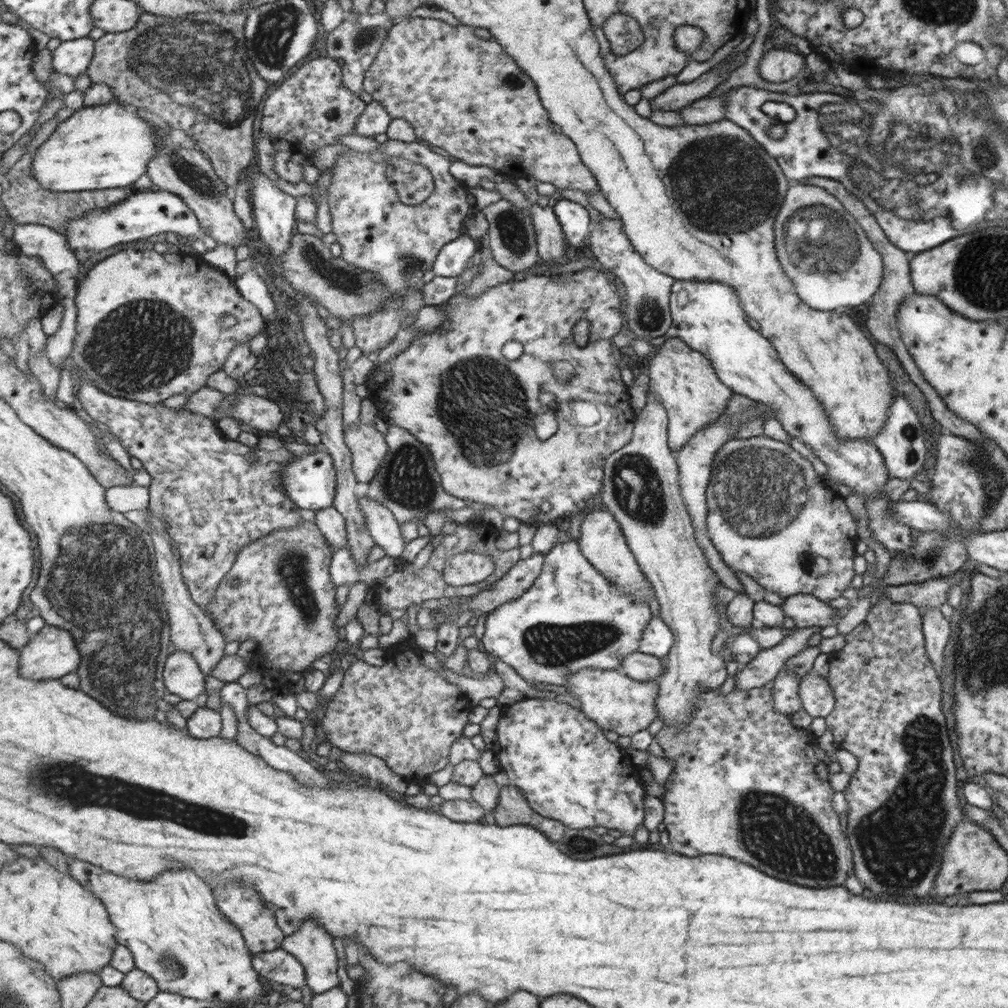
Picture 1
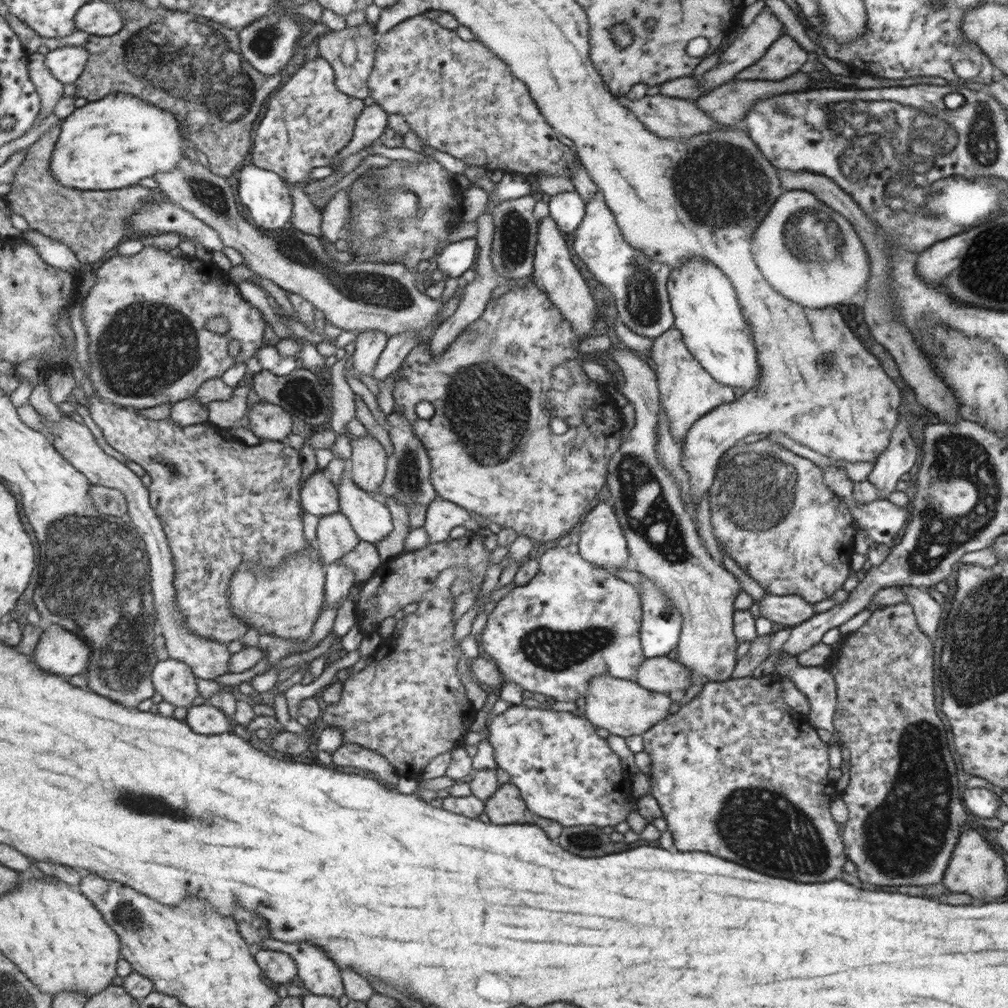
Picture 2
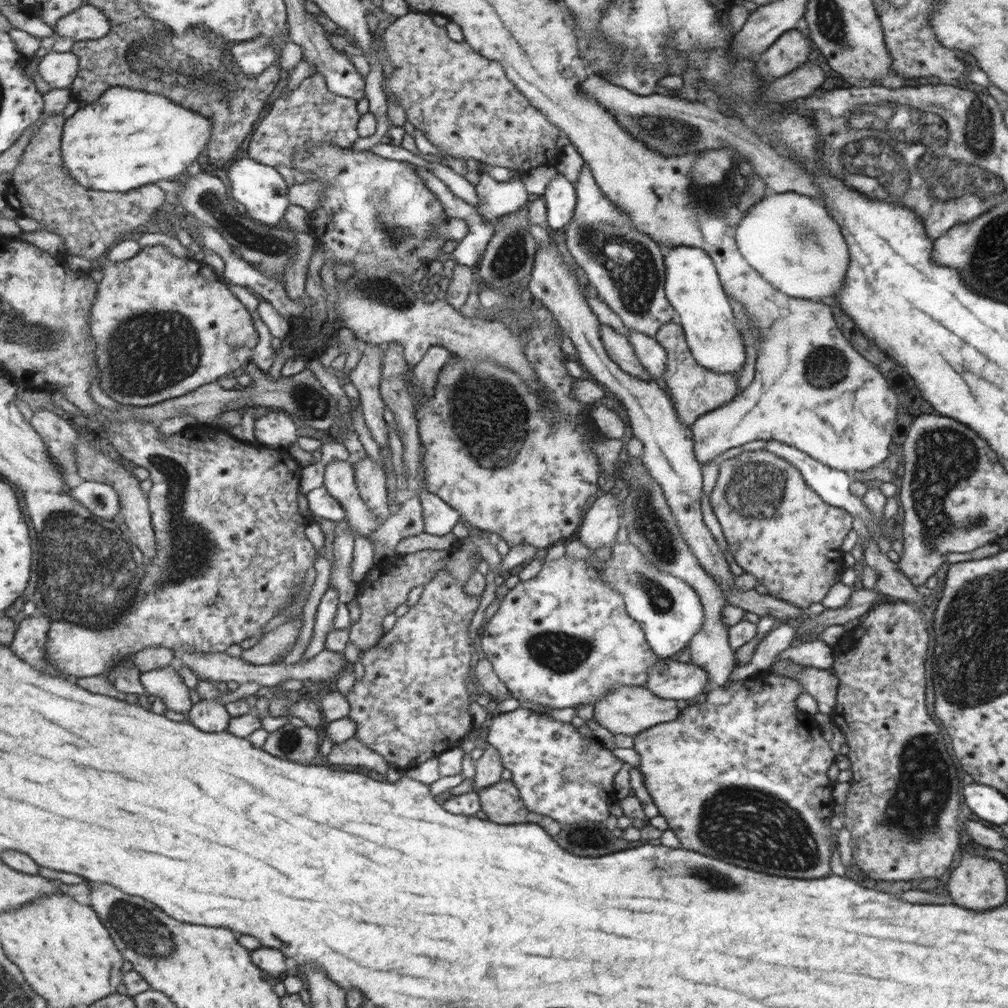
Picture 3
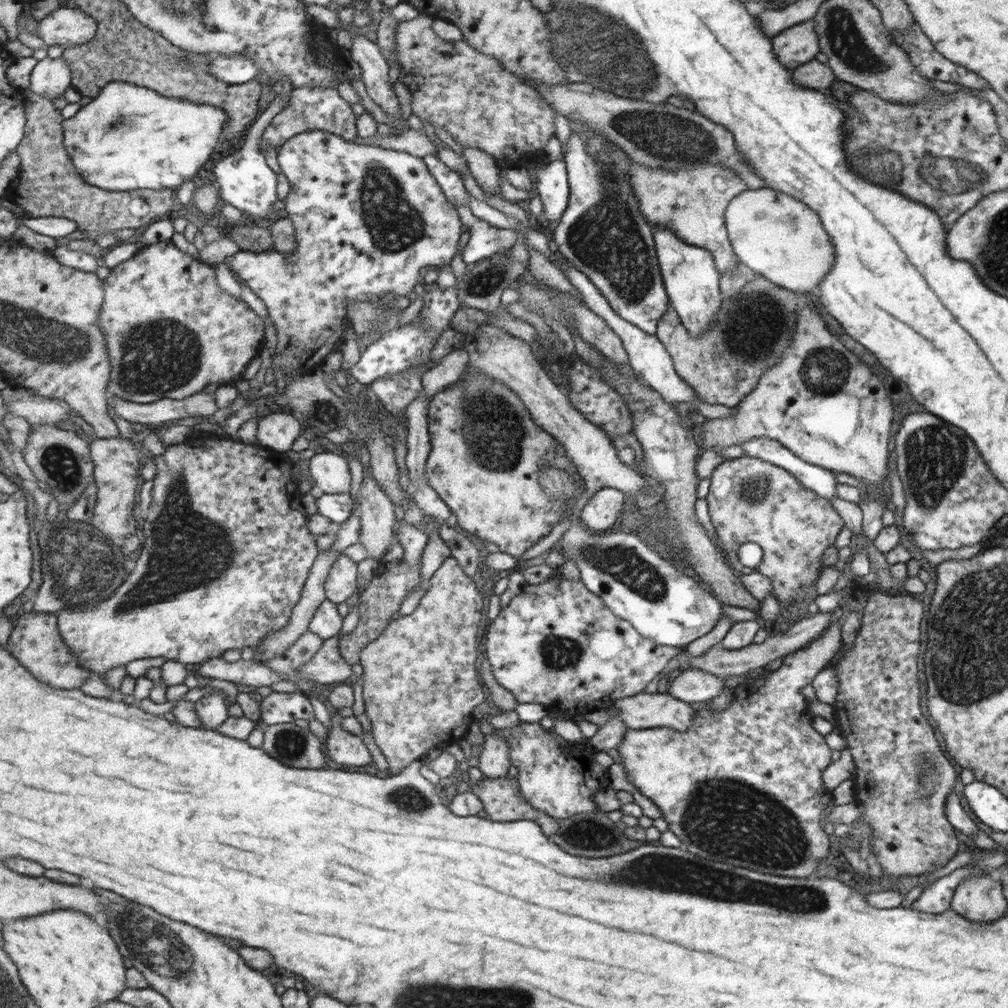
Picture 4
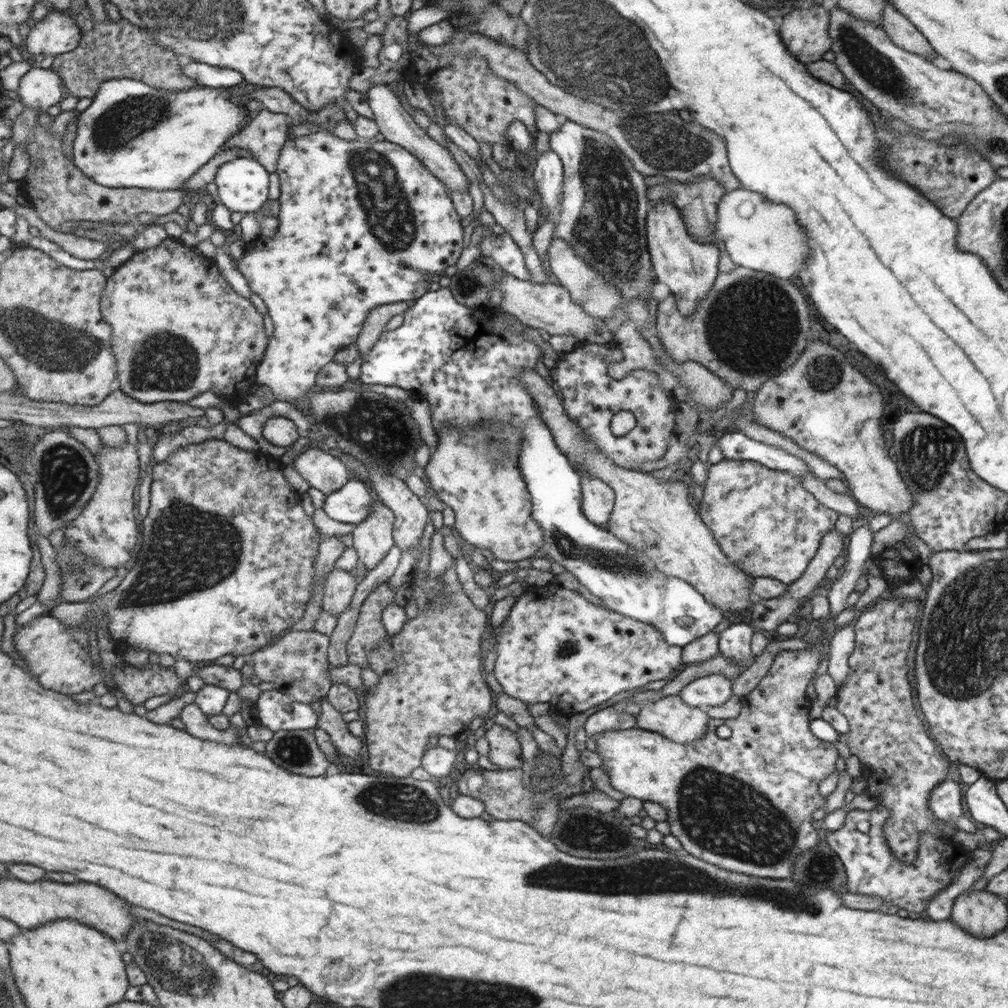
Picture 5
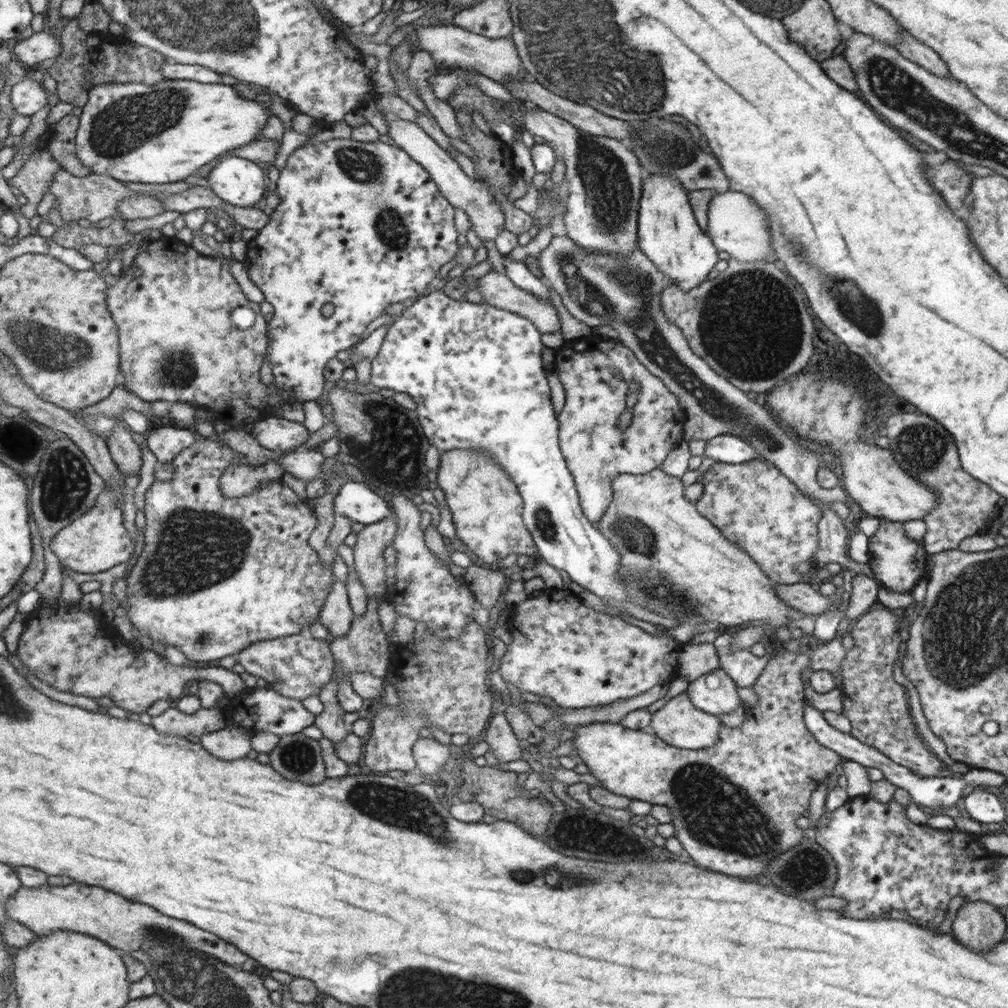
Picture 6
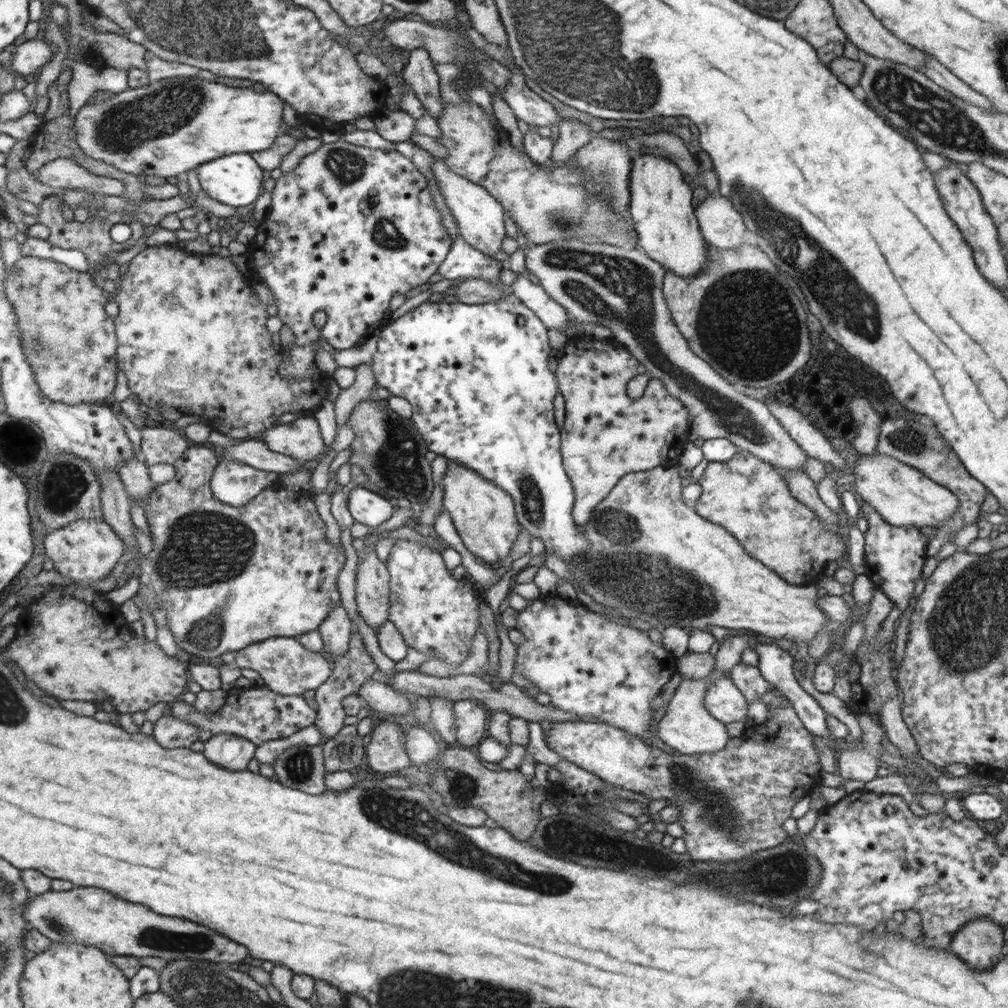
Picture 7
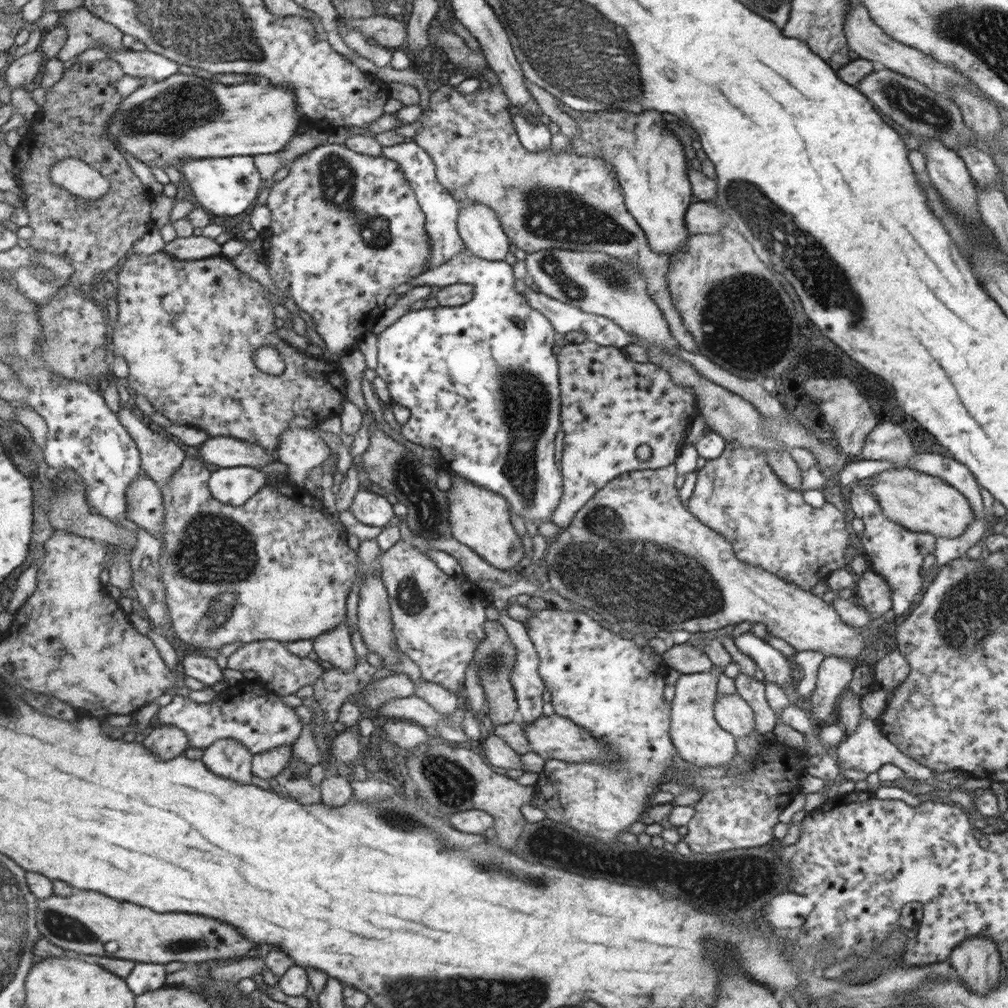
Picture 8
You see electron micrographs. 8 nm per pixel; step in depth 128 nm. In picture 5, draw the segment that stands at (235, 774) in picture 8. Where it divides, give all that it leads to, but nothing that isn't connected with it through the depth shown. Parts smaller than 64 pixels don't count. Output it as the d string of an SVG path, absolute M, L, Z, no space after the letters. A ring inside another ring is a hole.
M196 701L183 708L180 720L184 723L187 732L192 736L198 737L205 741L213 741L227 745L241 745L241 731L247 728L247 722L239 713L230 717L231 730L219 730L209 723L209 718L205 715Z

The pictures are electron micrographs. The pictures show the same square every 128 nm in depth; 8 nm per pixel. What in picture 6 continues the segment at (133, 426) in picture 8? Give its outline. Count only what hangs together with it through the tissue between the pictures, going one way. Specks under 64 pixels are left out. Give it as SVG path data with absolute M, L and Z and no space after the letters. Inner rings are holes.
M169 421L168 426L151 431L145 441L157 463L171 463L183 449L200 439L192 427L181 427Z

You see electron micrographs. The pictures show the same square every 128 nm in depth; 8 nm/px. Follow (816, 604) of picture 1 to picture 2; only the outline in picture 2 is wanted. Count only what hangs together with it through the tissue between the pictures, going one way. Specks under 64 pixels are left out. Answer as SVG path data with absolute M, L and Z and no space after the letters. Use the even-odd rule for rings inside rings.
M765 593L753 603L757 605L760 617L771 623L783 624L785 627L805 623L815 614L813 604L809 604L798 595L779 596Z

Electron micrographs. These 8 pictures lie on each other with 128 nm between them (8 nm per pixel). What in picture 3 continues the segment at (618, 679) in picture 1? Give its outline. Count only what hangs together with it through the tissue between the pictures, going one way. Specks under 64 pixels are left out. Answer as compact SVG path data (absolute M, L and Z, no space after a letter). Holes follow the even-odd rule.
M620 684L606 692L599 699L599 703L593 705L593 720L591 722L603 727L612 735L623 734L633 737L638 735L639 732L646 731L660 723L677 719L681 706L676 700L659 697L645 687L623 686Z

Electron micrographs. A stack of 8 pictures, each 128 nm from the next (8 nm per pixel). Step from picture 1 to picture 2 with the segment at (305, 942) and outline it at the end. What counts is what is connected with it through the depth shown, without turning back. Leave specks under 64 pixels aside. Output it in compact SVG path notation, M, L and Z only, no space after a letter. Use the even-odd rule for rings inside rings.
M265 938L265 940L261 940L261 942L255 944L260 947L259 949L275 950L290 954L291 958L295 960L297 976L303 983L303 989L305 991L316 994L317 996L332 996L333 998L341 998L343 993L346 992L342 969L339 970L337 964L325 952L321 952L321 948L317 948L313 944L285 943L274 938Z

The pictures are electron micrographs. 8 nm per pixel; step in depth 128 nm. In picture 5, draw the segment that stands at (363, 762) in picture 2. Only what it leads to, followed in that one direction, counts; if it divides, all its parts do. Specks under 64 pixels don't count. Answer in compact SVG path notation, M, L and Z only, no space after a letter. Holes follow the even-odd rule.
M328 697L323 700L323 714L320 715L319 726L330 736L337 752L350 759L359 760L361 740L350 732L348 723L343 720L343 713L331 704Z

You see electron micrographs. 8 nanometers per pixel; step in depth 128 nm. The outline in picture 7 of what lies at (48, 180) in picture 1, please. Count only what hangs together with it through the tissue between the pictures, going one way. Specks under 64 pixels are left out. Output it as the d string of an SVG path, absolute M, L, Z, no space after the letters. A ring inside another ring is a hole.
M170 78L162 81L152 81L151 84L141 88L130 88L125 92L120 92L115 96L112 96L109 100L90 101L78 112L75 116L77 123L78 138L77 143L90 157L102 160L104 163L111 163L118 169L123 169L125 172L136 174L137 176L156 175L165 178L171 178L171 176L179 177L183 176L185 172L196 169L202 164L223 158L227 155L234 155L237 153L253 153L261 152L262 150L269 150L274 144L277 138L284 132L284 108L285 103L278 94L272 93L270 90L259 91L253 90L250 87L236 87L232 88L225 84L217 82L209 82L203 80L203 78Z

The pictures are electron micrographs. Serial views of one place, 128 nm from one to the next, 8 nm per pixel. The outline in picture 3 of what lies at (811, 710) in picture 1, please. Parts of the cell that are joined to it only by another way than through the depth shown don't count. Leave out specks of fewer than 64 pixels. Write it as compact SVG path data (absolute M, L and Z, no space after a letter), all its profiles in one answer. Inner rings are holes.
M775 660L770 669L773 673L787 675L797 679L804 688L804 692L811 695L817 704L817 712L823 716L829 715L836 704L836 688L838 678L830 669L800 666L790 660Z

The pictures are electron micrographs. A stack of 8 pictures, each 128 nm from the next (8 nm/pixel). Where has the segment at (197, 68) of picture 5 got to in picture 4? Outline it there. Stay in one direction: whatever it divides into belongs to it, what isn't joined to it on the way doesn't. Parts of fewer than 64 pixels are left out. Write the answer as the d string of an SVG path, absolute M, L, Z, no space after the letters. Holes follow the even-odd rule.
M242 54L212 58L207 67L211 74L229 84L245 84L259 74L255 61Z

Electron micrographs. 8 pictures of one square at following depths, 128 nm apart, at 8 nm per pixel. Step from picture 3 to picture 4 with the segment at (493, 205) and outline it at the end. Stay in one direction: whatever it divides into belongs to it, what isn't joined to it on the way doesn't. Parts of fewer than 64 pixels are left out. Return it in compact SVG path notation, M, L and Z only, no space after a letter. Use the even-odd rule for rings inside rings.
M463 147L462 155L466 160L466 165L470 170L471 176L474 178L482 192L485 194L485 198L487 198L489 195L499 195L502 199L504 199L500 195L499 185L497 183L499 167L497 163L495 163L494 158L490 154L487 154L478 148L473 147Z

